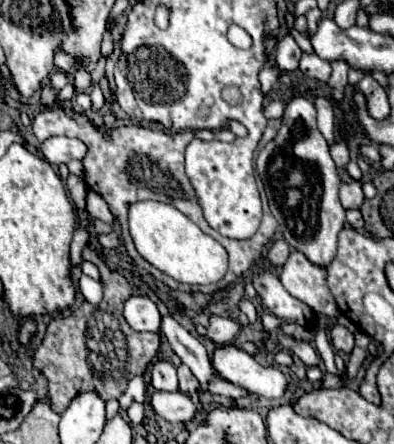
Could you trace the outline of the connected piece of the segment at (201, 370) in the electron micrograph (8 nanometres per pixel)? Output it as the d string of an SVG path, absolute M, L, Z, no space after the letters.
M163 315L161 331L169 339L171 349L181 357L181 361L193 371L201 385L209 381L221 381L221 375L213 371L213 363L203 347L203 343L193 337L185 327L181 327L171 315Z

